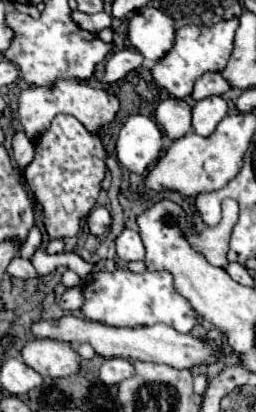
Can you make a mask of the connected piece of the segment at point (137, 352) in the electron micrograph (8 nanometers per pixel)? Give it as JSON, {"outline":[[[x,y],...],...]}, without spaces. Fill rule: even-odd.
{"outline":[[[65,314],[57,320],[37,320],[31,324],[33,338],[51,338],[61,340],[73,346],[79,346],[83,342],[91,344],[93,350],[103,358],[123,356],[127,360],[143,360],[143,362],[155,362],[155,364],[167,364],[173,368],[193,368],[201,362],[213,362],[215,358],[221,358],[227,364],[239,364],[239,358],[233,352],[227,352],[219,356],[207,342],[201,338],[195,338],[191,334],[175,332],[167,324],[153,324],[153,326],[135,326],[135,328],[117,328],[103,322],[93,322],[87,318],[79,318],[73,314]]]}

